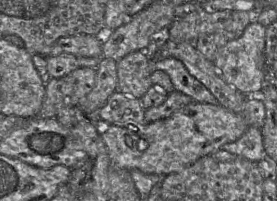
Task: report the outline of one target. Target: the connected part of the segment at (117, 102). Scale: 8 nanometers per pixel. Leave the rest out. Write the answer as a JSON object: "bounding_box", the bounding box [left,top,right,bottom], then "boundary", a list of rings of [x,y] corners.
{"bounding_box":[98,90,148,127],"boundary":[[[116,90],[98,110],[98,125],[104,123],[125,127],[141,126],[148,123],[144,112],[140,99],[129,97]]]}

